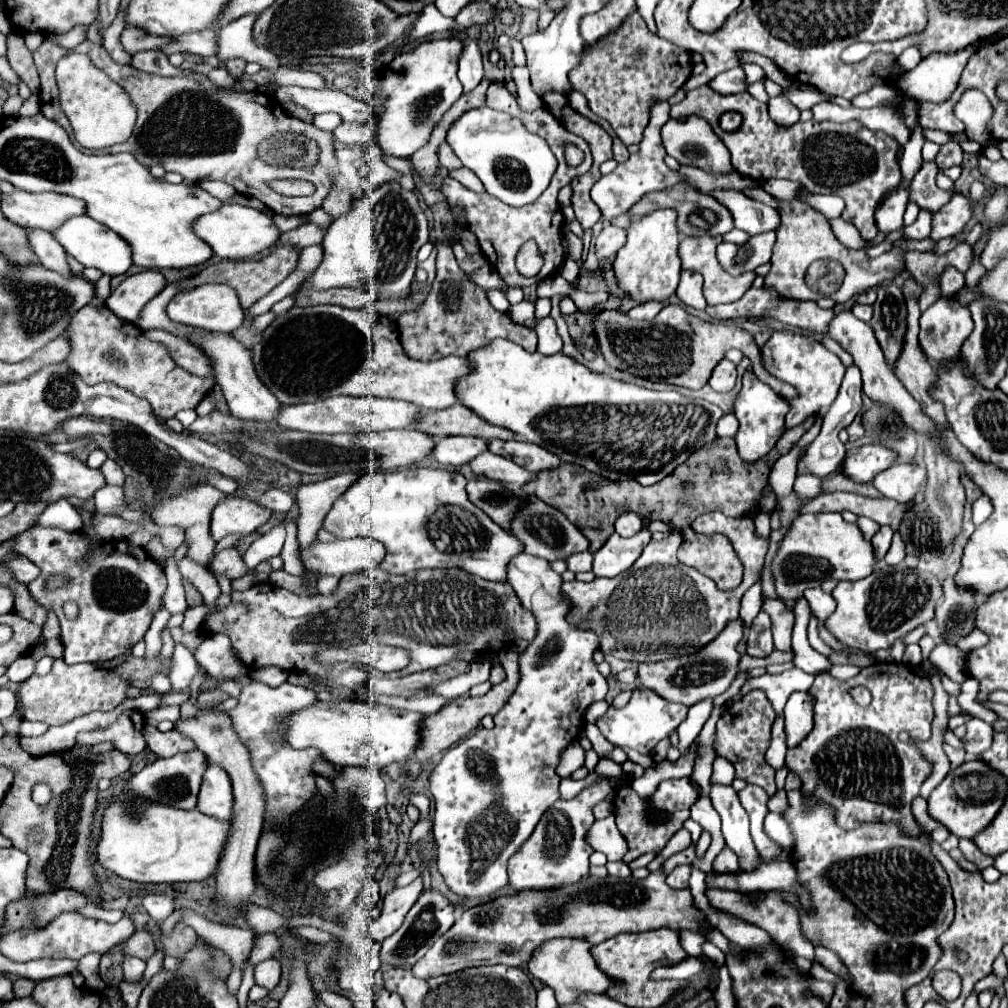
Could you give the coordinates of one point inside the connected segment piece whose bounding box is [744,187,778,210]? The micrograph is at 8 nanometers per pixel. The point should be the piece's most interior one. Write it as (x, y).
(754, 193)

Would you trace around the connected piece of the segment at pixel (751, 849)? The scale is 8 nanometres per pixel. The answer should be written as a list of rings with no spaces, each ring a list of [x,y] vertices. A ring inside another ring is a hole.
[[[710,785],[710,801],[718,815],[722,817],[722,833],[726,839],[726,845],[738,855],[740,865],[744,871],[752,871],[760,865],[758,851],[750,837],[750,823],[748,813],[744,807],[740,807],[740,801],[736,799],[736,791],[732,785]]]

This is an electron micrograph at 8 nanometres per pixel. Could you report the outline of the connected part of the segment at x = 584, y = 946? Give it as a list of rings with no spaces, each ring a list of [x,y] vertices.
[[[558,937],[544,941],[540,947],[534,949],[530,961],[528,961],[528,971],[532,977],[540,979],[544,985],[550,985],[556,991],[556,999],[560,1005],[564,1003],[576,1003],[578,993],[590,991],[590,993],[606,993],[610,987],[620,985],[618,979],[612,979],[604,971],[598,969],[592,953],[592,943],[586,943],[582,939],[574,937]]]

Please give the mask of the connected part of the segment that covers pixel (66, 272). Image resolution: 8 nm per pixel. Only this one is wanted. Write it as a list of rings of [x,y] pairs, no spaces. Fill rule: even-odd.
[[[32,229],[28,233],[28,239],[30,239],[30,247],[38,255],[42,267],[60,273],[62,277],[72,277],[72,271],[70,271],[70,267],[66,263],[64,247],[60,243],[56,243],[52,233],[40,231],[40,229]]]

